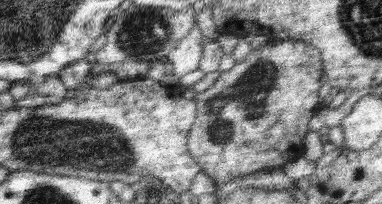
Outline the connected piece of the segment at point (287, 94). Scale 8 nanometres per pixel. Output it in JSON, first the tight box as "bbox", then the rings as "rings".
{"bbox":[186,40,323,188],"rings":[[[292,40],[271,42],[252,50],[232,69],[221,72],[219,79],[207,91],[196,95],[196,118],[186,134],[186,147],[200,171],[213,179],[216,188],[241,175],[281,167],[285,161],[277,161],[277,157],[296,160],[304,156],[305,147],[302,143],[305,134],[309,132],[307,123],[322,106],[319,95],[323,86],[322,70],[322,58],[311,44]]]}

